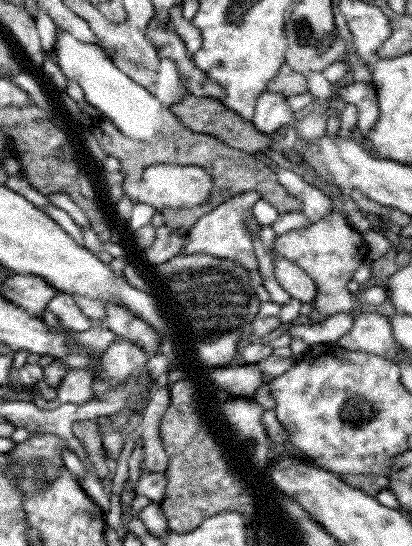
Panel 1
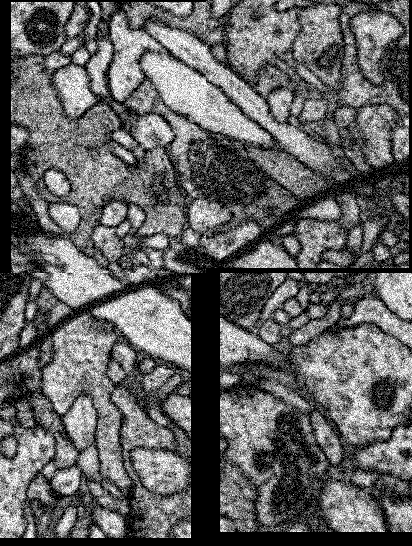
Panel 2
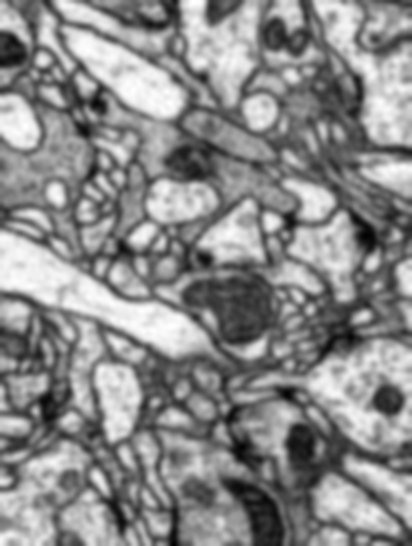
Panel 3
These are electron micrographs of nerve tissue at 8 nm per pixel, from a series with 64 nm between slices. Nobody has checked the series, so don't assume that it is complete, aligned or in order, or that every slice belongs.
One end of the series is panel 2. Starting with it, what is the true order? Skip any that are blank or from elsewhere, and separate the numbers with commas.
2, 3, 1

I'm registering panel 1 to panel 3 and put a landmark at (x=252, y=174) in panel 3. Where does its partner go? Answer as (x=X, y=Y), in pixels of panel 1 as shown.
(x=257, y=168)

